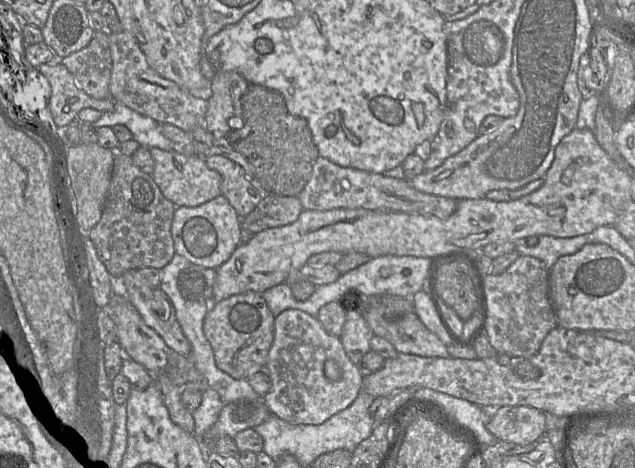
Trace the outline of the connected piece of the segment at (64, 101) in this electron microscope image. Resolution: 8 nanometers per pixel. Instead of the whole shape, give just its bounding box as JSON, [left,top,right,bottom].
[37,59,115,129]

